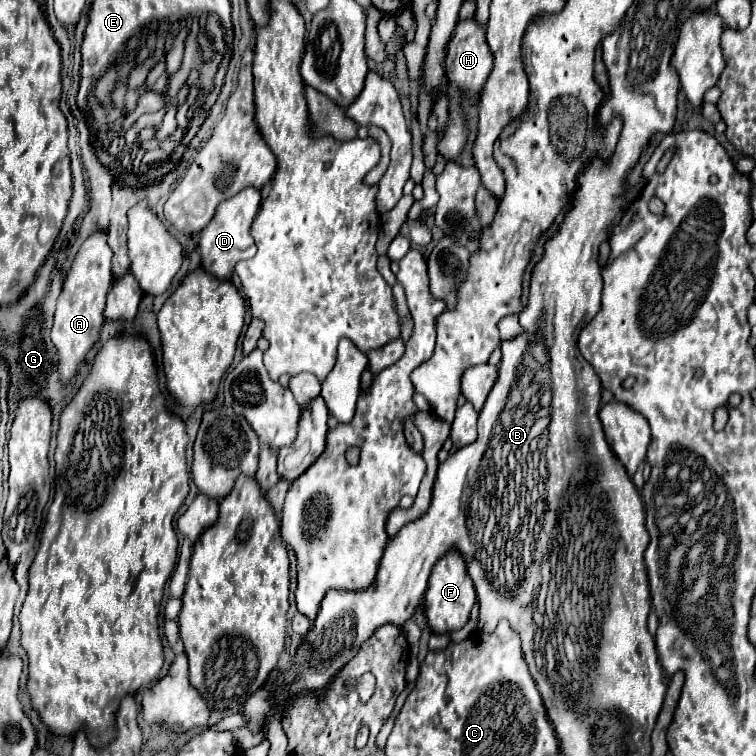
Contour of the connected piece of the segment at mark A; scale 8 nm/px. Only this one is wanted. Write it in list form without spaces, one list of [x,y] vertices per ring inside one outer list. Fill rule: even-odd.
[[[98,231],[96,235],[90,235],[82,247],[78,249],[72,267],[64,279],[62,293],[58,297],[54,325],[52,325],[52,343],[58,349],[60,357],[60,381],[66,385],[78,371],[78,365],[84,361],[86,353],[92,349],[92,345],[100,337],[100,327],[104,323],[104,303],[106,293],[112,285],[114,273],[112,273],[112,251],[106,243],[106,231]]]

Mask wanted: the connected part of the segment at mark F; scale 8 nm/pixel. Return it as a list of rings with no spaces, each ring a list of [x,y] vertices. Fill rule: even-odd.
[[[452,549],[442,559],[438,559],[438,563],[434,565],[432,575],[430,575],[430,585],[424,595],[424,613],[428,613],[426,615],[428,625],[432,627],[434,633],[458,631],[466,625],[474,603],[476,603],[476,591],[474,591],[472,579],[466,573],[466,563],[464,563],[462,555],[456,549]]]

